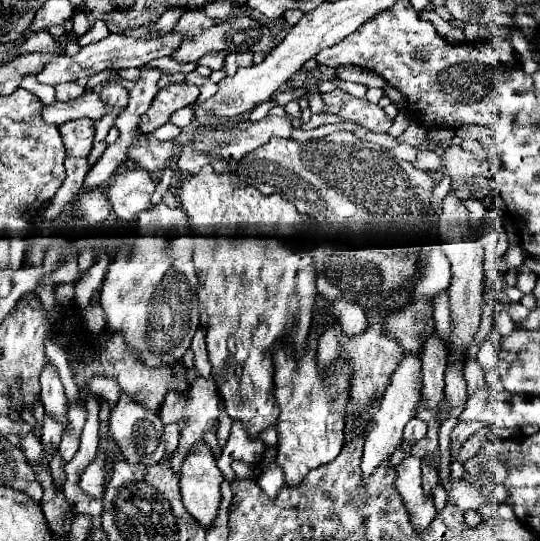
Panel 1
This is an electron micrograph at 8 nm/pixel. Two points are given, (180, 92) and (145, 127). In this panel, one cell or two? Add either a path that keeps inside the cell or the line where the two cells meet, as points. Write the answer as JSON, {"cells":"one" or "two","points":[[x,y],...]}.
{"cells":"one","points":[[176,105]]}

